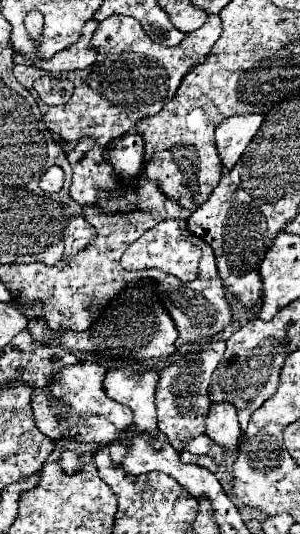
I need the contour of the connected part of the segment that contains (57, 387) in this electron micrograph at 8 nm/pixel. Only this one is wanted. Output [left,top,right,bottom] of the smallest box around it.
[32,362,132,444]

